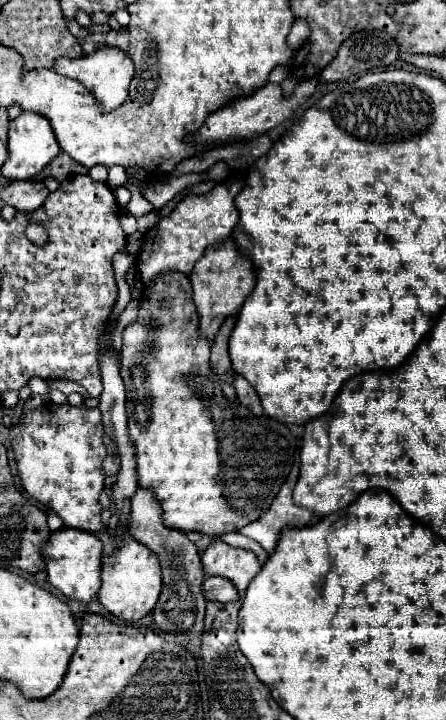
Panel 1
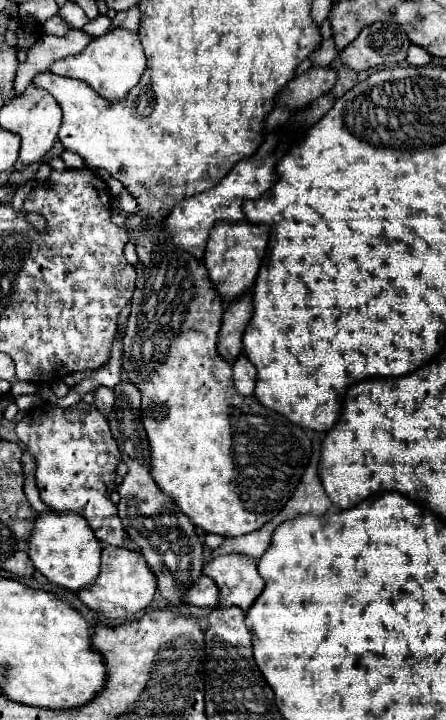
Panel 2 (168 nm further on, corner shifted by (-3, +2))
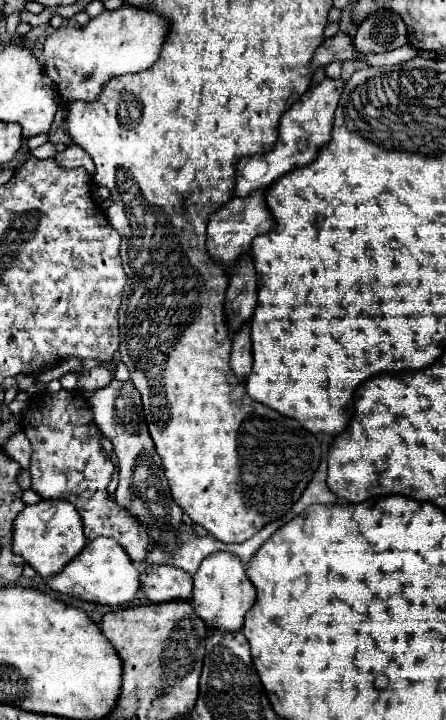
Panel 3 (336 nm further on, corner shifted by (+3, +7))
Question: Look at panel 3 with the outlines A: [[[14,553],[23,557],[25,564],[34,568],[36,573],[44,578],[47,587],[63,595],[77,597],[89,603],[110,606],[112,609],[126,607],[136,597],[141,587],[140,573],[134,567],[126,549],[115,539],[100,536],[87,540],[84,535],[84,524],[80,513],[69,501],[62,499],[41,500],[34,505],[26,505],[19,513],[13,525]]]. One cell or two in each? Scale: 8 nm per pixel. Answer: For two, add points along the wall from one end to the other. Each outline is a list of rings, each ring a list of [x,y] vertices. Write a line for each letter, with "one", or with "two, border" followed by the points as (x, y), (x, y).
A: two, border (87, 540), (83, 549), (59, 572), (44, 579)

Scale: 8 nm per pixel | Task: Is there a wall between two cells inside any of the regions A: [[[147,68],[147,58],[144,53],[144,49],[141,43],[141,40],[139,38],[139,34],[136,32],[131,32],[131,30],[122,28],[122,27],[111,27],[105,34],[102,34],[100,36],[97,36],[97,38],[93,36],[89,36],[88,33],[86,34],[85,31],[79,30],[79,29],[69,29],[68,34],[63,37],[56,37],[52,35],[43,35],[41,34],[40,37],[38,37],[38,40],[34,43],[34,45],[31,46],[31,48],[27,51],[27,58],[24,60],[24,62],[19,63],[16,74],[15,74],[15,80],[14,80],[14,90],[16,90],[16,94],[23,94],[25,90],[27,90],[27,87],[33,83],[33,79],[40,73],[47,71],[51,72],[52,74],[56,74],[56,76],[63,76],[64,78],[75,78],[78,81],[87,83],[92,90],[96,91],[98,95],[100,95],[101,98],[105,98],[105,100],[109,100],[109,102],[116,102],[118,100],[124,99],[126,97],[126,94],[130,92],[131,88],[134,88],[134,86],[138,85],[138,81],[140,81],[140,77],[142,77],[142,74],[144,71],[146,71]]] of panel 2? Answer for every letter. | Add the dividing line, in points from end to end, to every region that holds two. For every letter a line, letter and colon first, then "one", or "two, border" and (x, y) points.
A: two, border (93, 37), (80, 51), (56, 59), (47, 70)

